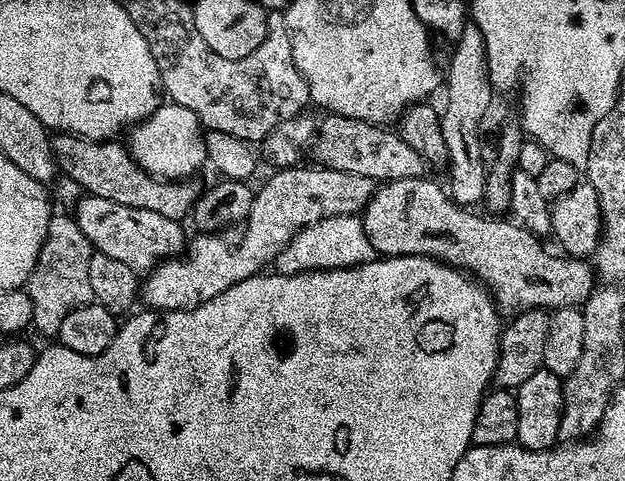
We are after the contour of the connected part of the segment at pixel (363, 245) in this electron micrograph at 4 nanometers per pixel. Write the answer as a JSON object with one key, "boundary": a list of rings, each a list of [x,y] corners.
{"boundary":[[[360,216],[324,217],[306,229],[298,229],[275,262],[279,273],[309,273],[312,269],[347,269],[374,256],[371,243],[361,226]]]}

